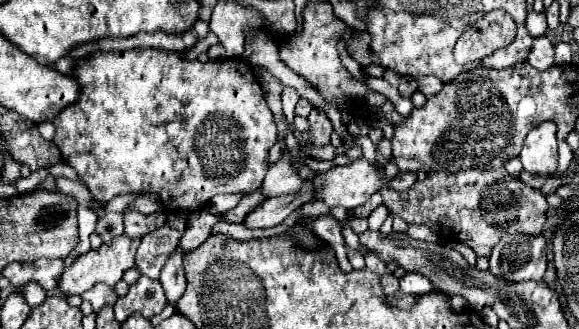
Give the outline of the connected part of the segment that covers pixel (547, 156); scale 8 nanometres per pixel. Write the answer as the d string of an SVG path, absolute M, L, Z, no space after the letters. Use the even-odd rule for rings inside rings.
M548 120L548 122L542 122L538 124L536 128L532 128L524 140L524 146L522 146L522 152L520 156L522 158L522 166L526 172L538 172L538 174L554 174L556 168L558 168L558 146L556 146L556 122Z

